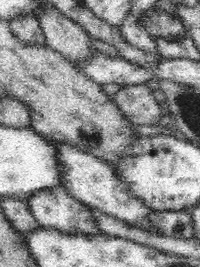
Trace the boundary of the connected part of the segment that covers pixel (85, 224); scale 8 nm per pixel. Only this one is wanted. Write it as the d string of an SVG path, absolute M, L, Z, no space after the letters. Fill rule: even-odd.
M63 186L48 189L43 194L31 198L27 203L42 228L73 235L105 234L97 221L95 210L75 198Z

